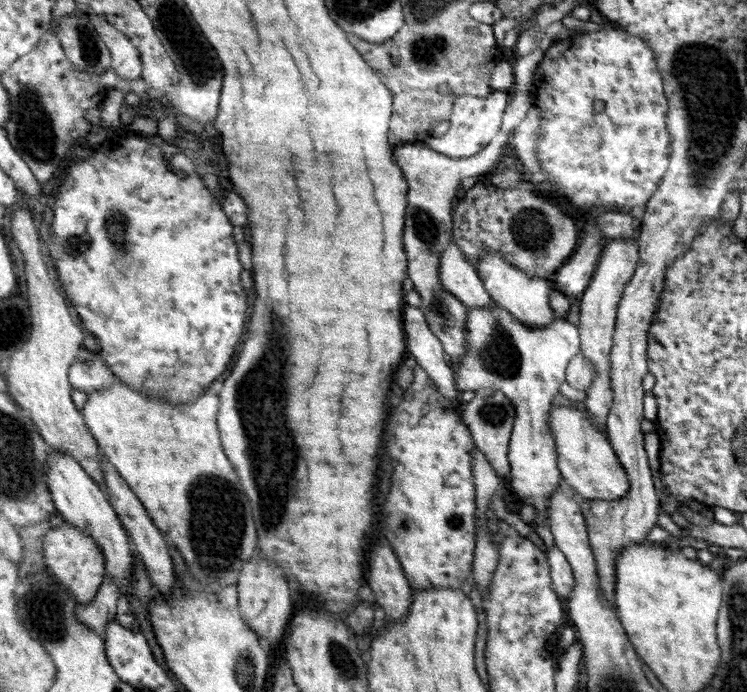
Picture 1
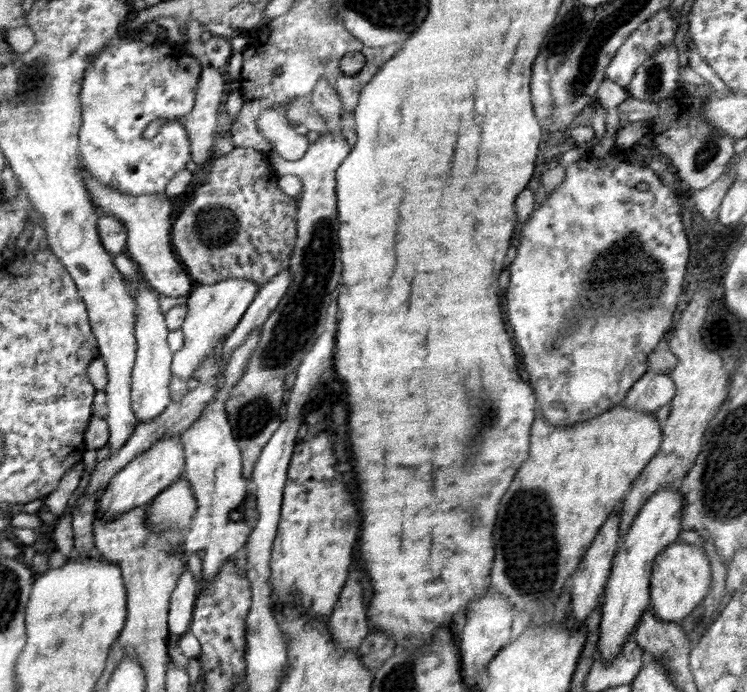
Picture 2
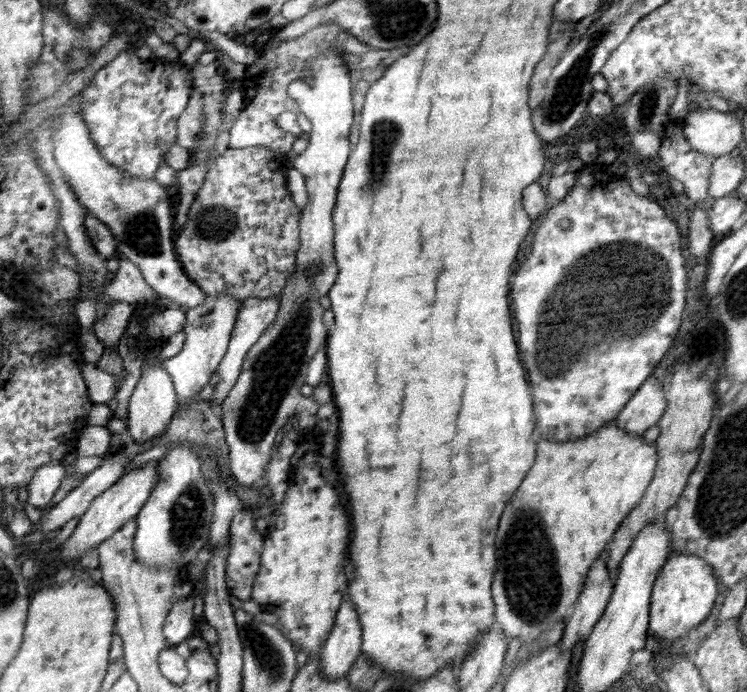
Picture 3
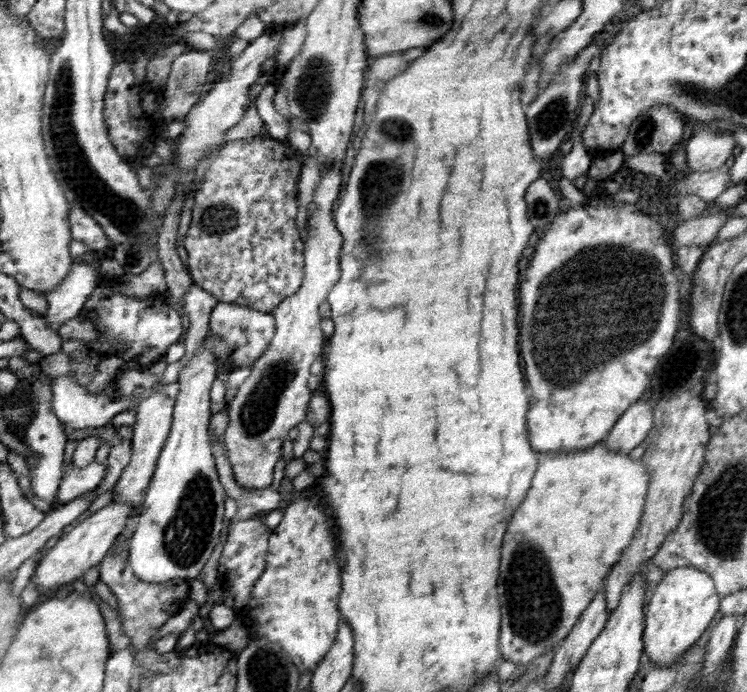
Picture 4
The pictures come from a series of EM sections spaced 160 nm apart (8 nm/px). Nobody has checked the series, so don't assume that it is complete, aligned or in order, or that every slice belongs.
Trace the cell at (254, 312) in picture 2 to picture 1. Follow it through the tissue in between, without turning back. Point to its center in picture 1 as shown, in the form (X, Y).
(456, 276)

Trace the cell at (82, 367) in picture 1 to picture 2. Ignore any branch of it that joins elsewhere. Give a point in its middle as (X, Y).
(654, 391)

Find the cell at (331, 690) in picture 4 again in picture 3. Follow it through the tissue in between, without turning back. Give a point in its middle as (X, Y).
(341, 652)

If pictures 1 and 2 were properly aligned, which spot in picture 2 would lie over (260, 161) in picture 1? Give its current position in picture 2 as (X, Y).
(486, 161)

